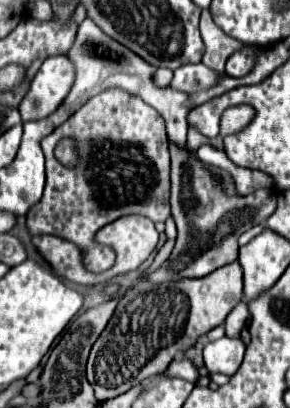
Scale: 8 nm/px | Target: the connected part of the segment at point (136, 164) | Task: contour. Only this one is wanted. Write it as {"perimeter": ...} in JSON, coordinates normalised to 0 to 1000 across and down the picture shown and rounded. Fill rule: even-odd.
{"perimeter":[[[362,218],[362,223],[348,223],[341,233],[314,238],[266,277],[252,277],[217,306],[203,306],[176,331],[162,331],[162,336],[141,346],[141,365],[148,365],[148,375],[155,375],[155,409],[162,409],[162,419],[169,419],[169,439],[162,439],[162,449],[155,449],[155,468],[148,468],[141,493],[121,498],[121,502],[100,512],[100,522],[93,522],[93,561],[100,561],[107,576],[190,576],[190,581],[210,581],[210,586],[224,586],[224,591],[259,596],[259,600],[272,605],[279,625],[286,625],[286,650],[293,650],[300,664],[314,664],[314,669],[348,669],[348,664],[383,659],[390,645],[397,645],[397,620],[369,620],[369,610],[355,610],[355,605],[328,591],[328,571],[334,571],[348,556],[362,556],[369,547],[410,537],[417,527],[452,527],[452,522],[514,532],[528,547],[569,542],[569,537],[590,527],[590,512],[583,512],[583,350],[576,350],[576,331],[569,331],[569,301],[562,301],[562,292],[548,287],[548,277],[541,277],[528,262],[514,262],[486,238],[452,233],[452,228],[424,223],[424,218]],[[224,336],[259,341],[259,346],[266,346],[266,365],[272,365],[272,404],[252,409],[252,414],[217,409],[217,404],[190,390],[190,380],[183,380],[183,365],[190,365],[197,346],[210,346],[210,341],[224,341]]]}

